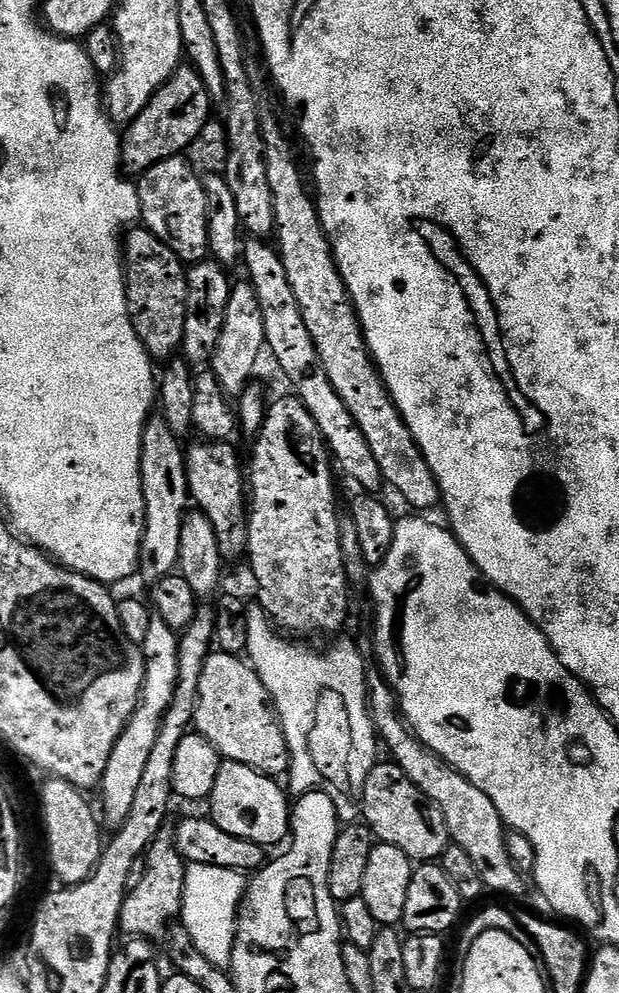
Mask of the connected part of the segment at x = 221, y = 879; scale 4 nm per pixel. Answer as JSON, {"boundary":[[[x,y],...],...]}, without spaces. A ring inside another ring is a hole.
{"boundary":[[[188,864],[186,867],[182,923],[190,938],[194,938],[194,946],[198,946],[198,950],[219,968],[227,969],[232,963],[236,918],[240,915],[240,901],[245,891],[246,876],[243,872],[201,864]]]}

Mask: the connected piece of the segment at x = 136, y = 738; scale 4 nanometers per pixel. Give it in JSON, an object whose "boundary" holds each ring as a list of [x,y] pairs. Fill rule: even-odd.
{"boundary":[[[153,615],[150,630],[146,630],[146,638],[142,645],[144,649],[144,681],[140,691],[140,701],[118,742],[114,742],[114,750],[110,754],[110,762],[106,762],[104,777],[98,788],[100,800],[104,803],[102,820],[109,829],[115,830],[126,822],[134,802],[136,791],[146,762],[150,758],[150,750],[154,742],[158,742],[158,730],[162,730],[162,722],[166,718],[166,710],[170,710],[170,702],[174,698],[174,690],[178,680],[178,646],[180,636],[162,618]]]}

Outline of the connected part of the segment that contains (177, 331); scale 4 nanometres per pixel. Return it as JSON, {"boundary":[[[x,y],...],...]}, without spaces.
{"boundary":[[[132,226],[122,240],[124,253],[124,284],[128,287],[128,313],[134,334],[144,344],[148,355],[156,362],[167,362],[184,347],[186,334],[186,298],[188,268],[146,227]]]}

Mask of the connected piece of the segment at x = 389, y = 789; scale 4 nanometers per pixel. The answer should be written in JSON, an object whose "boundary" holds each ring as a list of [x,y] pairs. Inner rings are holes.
{"boundary":[[[377,762],[366,778],[366,786],[362,790],[360,811],[363,823],[367,824],[373,837],[379,843],[398,846],[402,854],[406,854],[414,862],[436,862],[447,850],[450,837],[446,818],[442,810],[406,774],[396,763]]]}

